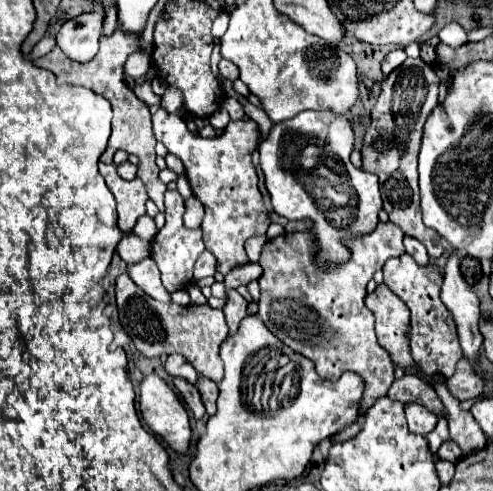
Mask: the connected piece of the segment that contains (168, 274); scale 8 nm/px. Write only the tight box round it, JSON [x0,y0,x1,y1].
[151,191,205,293]

